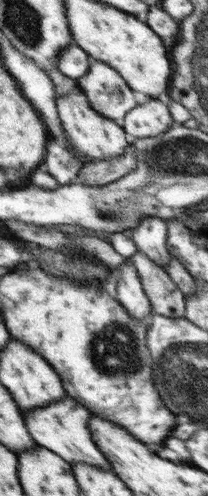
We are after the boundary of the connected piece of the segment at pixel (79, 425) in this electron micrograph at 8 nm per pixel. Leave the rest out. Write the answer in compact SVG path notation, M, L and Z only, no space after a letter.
M66 394L66 398L62 398L58 402L52 402L50 406L44 406L44 408L38 408L38 410L30 410L30 414L24 414L24 418L26 418L26 428L36 444L56 452L66 462L92 465L100 470L112 472L108 459L94 444L93 434L89 429L89 418L91 415L91 412L86 407L78 406L78 401Z

